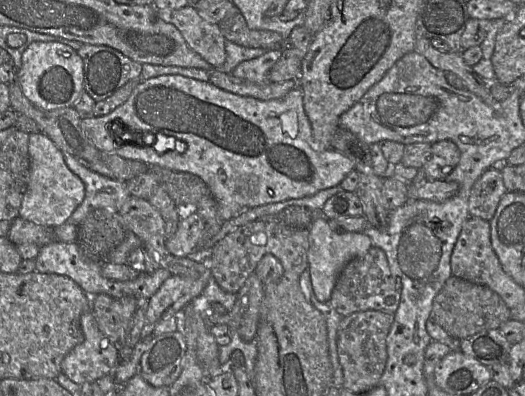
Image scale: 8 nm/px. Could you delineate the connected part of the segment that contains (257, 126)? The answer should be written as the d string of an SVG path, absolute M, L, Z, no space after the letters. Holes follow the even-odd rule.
M161 75L146 80L142 80L132 91L128 99L115 110L105 116L86 116L80 120L81 129L85 136L92 142L92 144L99 150L117 154L123 158L139 160L149 164L150 166L159 166L162 168L183 171L194 174L200 177L208 186L212 197L215 199L218 210L219 220L227 221L241 211L249 209L254 206L261 206L269 203L282 202L289 199L303 198L311 196L320 190L338 186L347 174L354 170L354 163L342 153L332 148L320 148L313 140L312 128L310 121L305 113L303 106L303 93L297 87L287 93L284 97L272 100L259 100L249 96L240 96L231 92L222 90L209 81L201 81L182 75ZM154 134L163 134L175 138L173 140L173 148L176 148L176 141L181 141L185 144L183 152L176 150L169 150L167 147L158 147L157 140L152 141L151 144L143 143L148 141L148 136Z

